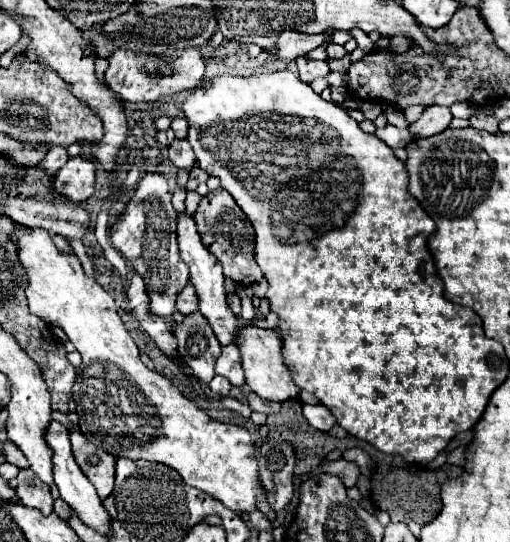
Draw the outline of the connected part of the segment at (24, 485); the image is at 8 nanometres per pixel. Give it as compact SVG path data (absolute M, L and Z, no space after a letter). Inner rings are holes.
M20 469L16 479L18 479L18 487L16 487L18 501L22 501L28 507L36 507L44 515L48 515L52 511L52 503L54 503L52 495L50 495L50 487L46 483L42 483L40 477L30 469Z

